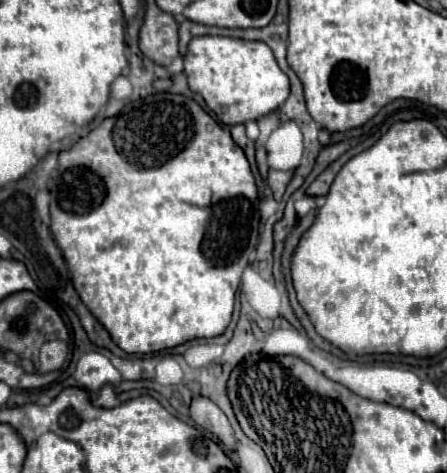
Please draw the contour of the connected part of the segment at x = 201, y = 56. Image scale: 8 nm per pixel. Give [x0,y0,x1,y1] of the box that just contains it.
[183,37,289,125]

